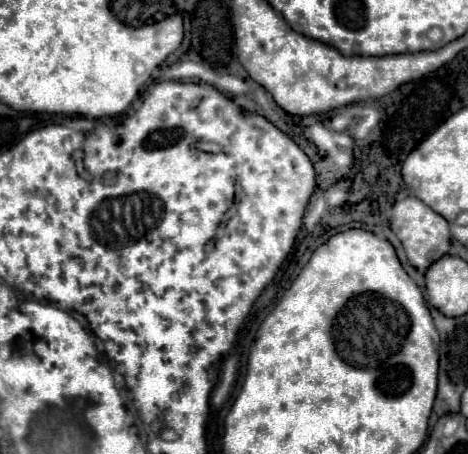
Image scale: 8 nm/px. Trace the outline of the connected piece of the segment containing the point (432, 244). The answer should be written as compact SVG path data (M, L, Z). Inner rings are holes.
M407 197L403 201L397 201L393 205L393 213L391 213L391 231L399 237L399 241L403 243L403 249L407 253L407 259L413 267L417 267L417 271L425 273L427 267L437 261L439 257L443 257L449 251L451 245L451 233L449 233L449 223L435 213L433 209L429 209L423 201L415 199L415 197Z

